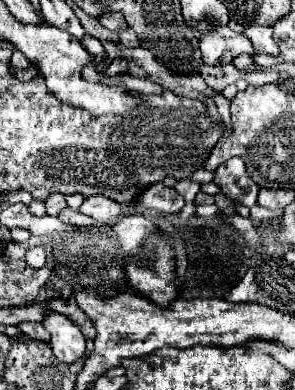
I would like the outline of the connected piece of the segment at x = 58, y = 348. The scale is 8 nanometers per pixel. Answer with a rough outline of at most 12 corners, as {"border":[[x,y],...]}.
{"border":[[56,312],[44,318],[50,346],[60,362],[84,356],[86,338]]}

